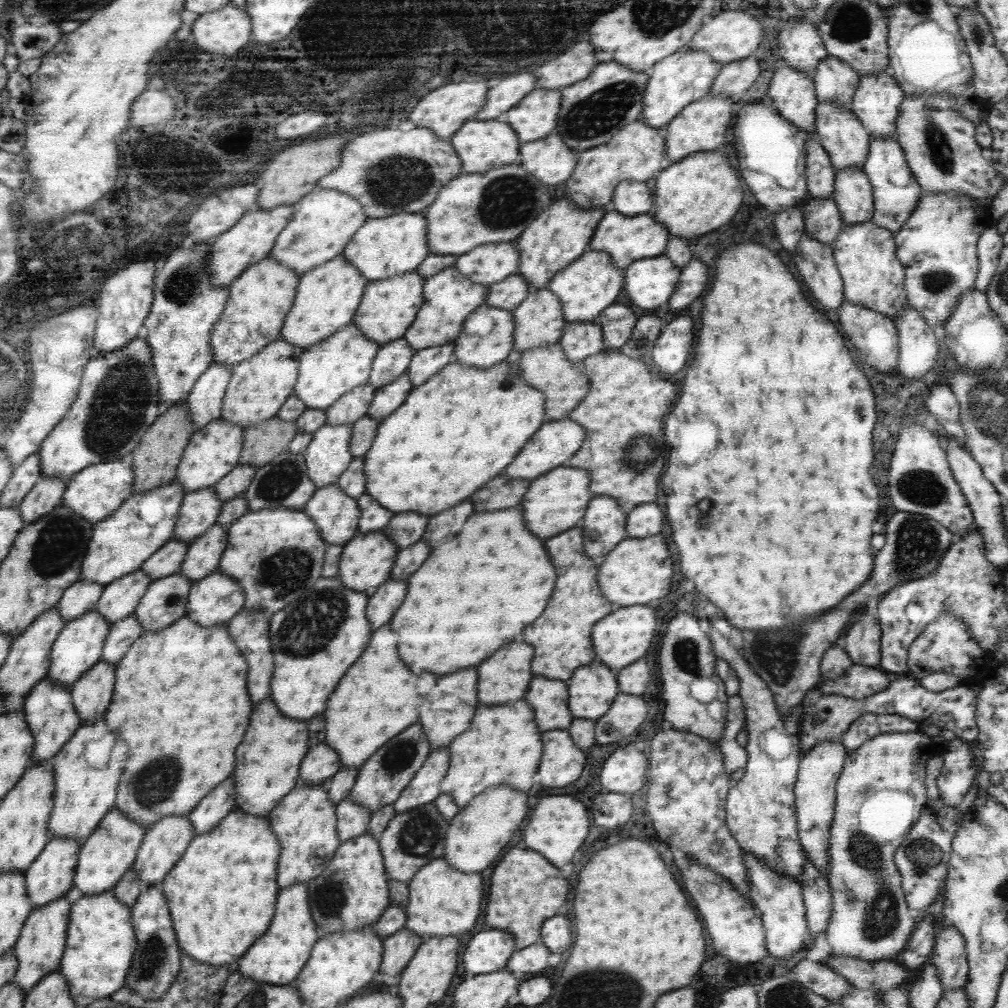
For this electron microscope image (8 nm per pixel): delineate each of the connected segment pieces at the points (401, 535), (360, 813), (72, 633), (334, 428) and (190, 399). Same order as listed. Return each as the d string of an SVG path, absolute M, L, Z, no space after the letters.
M402 512L396 514L383 528L383 534L396 544L398 551L406 548L410 543L420 541L422 534L426 532L426 518L416 512Z
M349 799L336 805L336 828L340 843L366 834L371 819L370 810L360 807Z
M90 610L82 616L78 616L76 620L70 620L60 630L50 651L50 667L48 674L50 680L54 680L54 684L62 684L70 689L78 678L90 670L102 658L102 649L104 641L108 636L110 624L106 622L104 616L100 616L98 610Z
M324 424L313 432L304 453L306 474L316 489L335 484L350 465L350 431L352 424Z
M213 362L196 380L190 395L184 401L194 431L204 428L222 414L226 387L230 382L231 369Z

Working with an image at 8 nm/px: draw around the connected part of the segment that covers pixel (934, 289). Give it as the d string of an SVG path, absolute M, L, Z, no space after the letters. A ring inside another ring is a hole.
M928 191L924 192L920 199L918 199L918 205L914 208L914 211L910 213L910 217L906 219L906 222L902 225L902 228L895 232L895 245L896 245L896 255L897 260L902 264L902 267L905 269L905 291L907 294L907 302L910 306L914 307L914 309L920 312L920 315L926 320L926 323L932 328L937 325L945 324L945 321L949 319L950 314L954 311L954 307L956 307L956 303L958 303L958 299L960 299L960 295L962 293L972 290L975 284L975 279L978 271L978 260L977 260L977 242L978 238L982 234L982 231L987 228L992 222L994 222L994 218L990 216L989 207L982 207L980 203L976 203L976 199L974 197L970 197L970 195L966 195L966 193L962 193L962 191Z

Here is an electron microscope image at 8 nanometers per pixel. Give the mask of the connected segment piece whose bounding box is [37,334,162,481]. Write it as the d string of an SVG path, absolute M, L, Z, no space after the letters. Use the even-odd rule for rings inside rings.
M143 334L116 352L97 352L85 366L69 412L40 445L37 454L42 477L58 476L66 481L94 464L128 459L161 410L152 350Z

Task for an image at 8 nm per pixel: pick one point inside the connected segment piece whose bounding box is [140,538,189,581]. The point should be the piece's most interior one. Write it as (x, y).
(168, 559)

